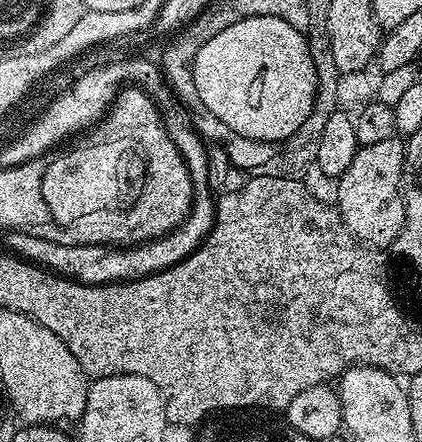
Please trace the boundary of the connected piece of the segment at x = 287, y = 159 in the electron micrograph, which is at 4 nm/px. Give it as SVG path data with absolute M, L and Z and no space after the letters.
M314 23L309 26L306 38L308 41L308 52L311 55L311 60L314 61L316 79L315 103L312 106L312 113L291 137L277 146L275 155L270 157L269 161L256 167L253 175L282 177L283 179L297 179L304 176L303 174L308 169L310 171L315 164L323 126L326 125L326 121L339 108L337 99L338 81L342 72L335 64L334 53L331 52L328 34L321 24L318 26Z

